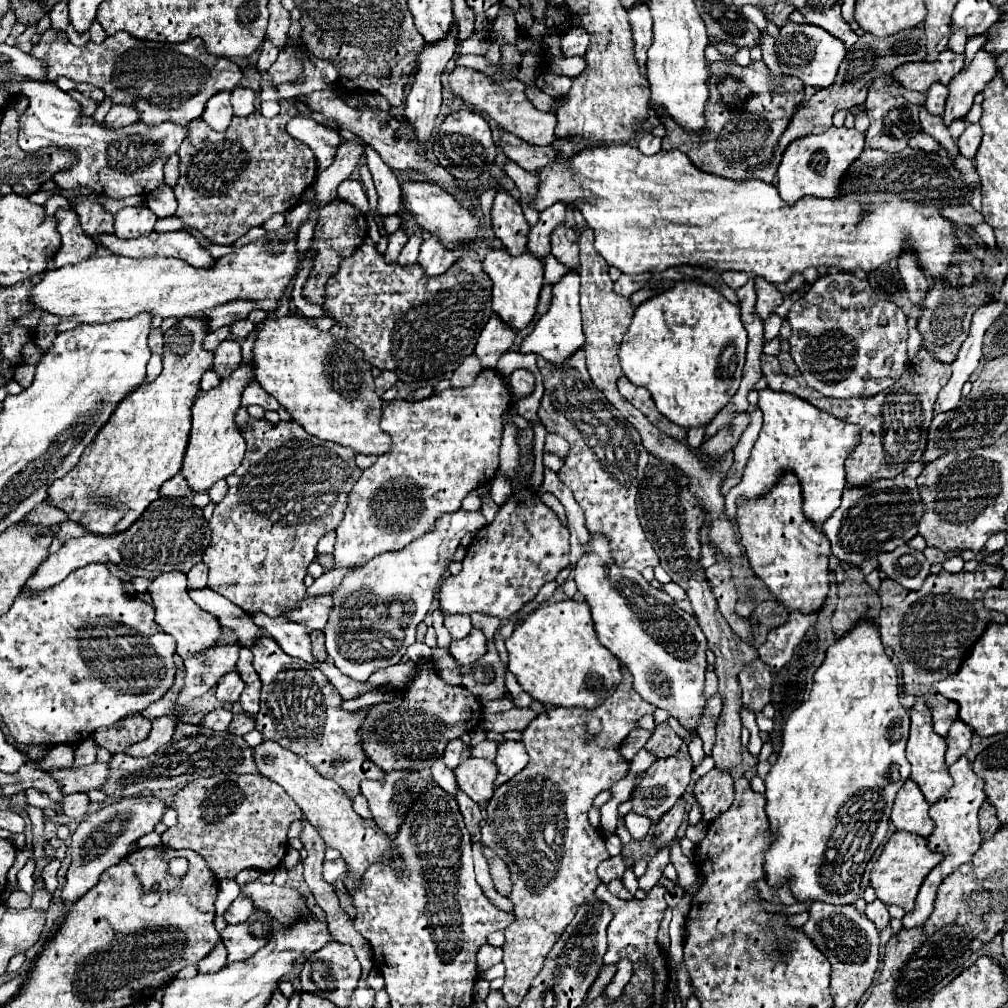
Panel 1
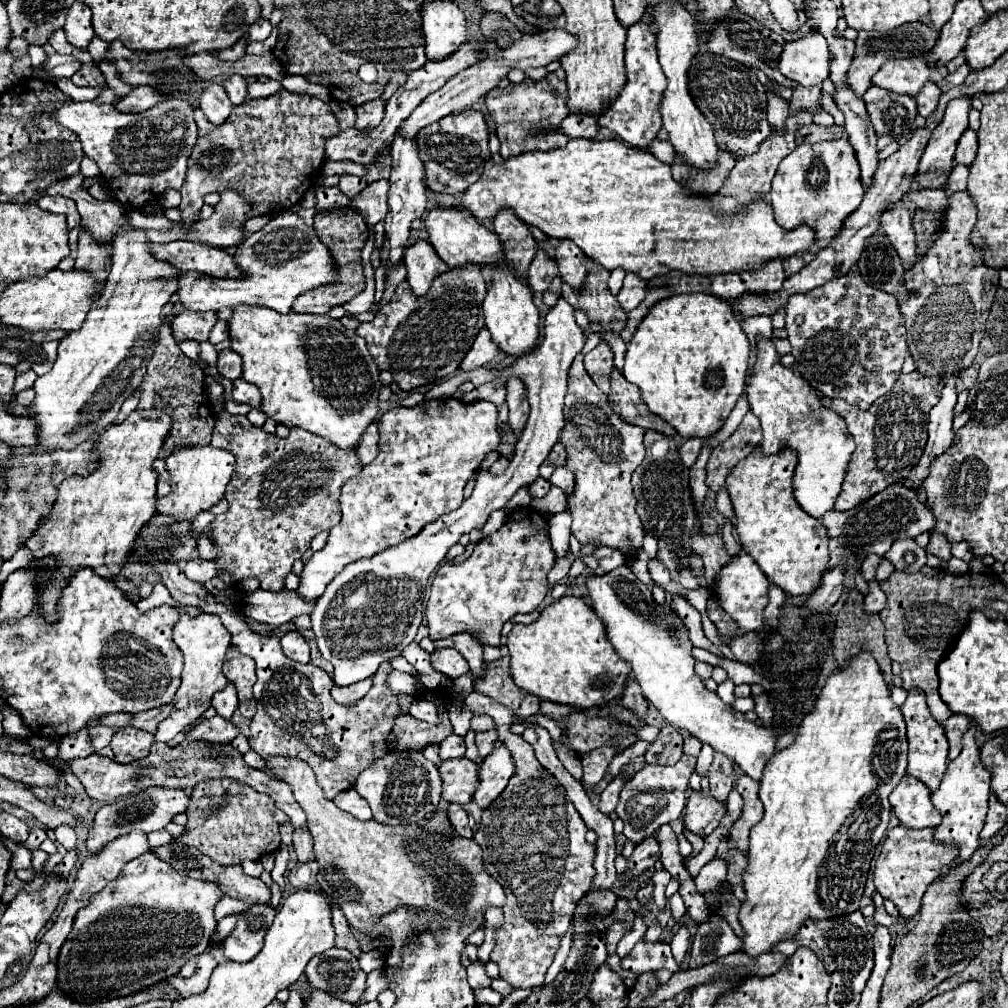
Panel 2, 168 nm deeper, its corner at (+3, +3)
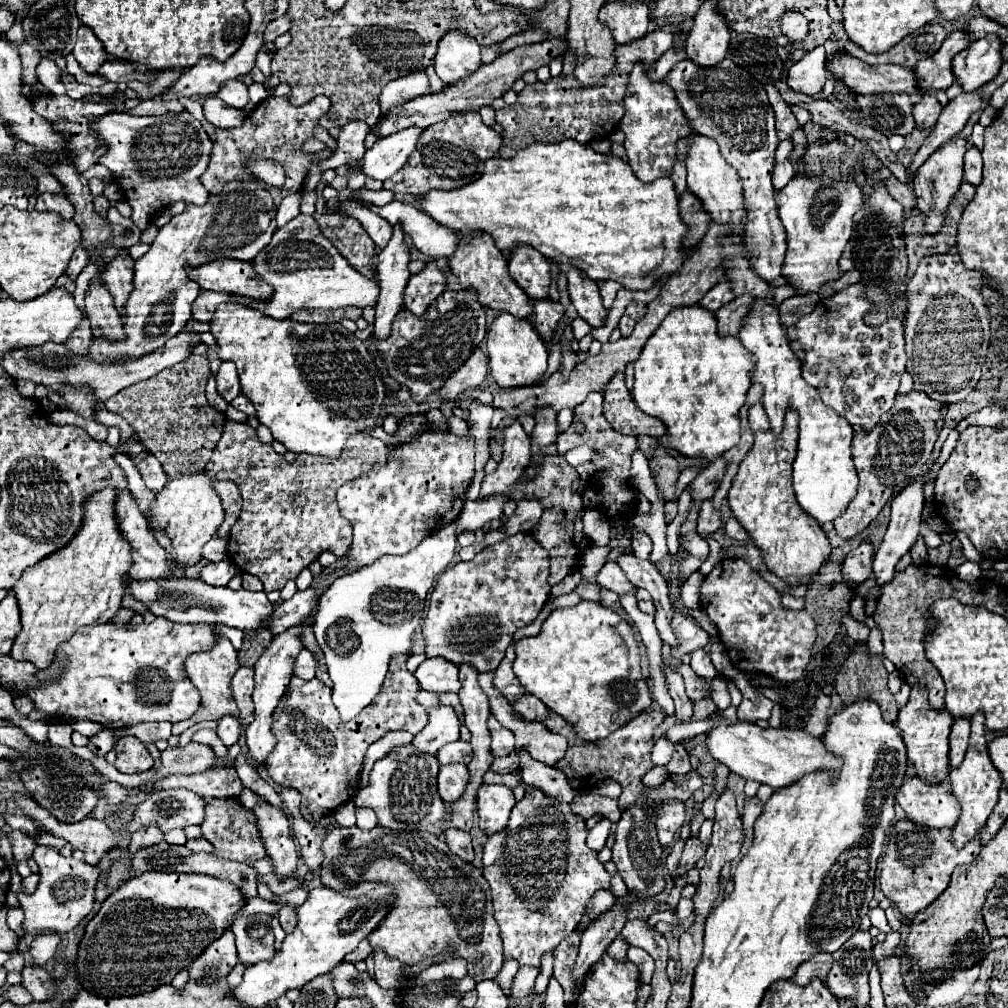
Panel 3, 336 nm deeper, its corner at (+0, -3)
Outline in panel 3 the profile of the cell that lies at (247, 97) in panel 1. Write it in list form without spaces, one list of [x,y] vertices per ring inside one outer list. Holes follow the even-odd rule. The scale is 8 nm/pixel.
[[[228,80],[222,84],[222,90],[218,90],[216,94],[222,102],[226,102],[232,108],[244,108],[250,100],[248,96],[248,88],[242,80]]]

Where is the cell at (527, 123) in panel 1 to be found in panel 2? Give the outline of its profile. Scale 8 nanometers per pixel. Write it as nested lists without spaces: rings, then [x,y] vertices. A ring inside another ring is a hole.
[[[569,114],[559,126],[559,134],[569,138],[595,138],[597,136],[597,118],[591,114]]]

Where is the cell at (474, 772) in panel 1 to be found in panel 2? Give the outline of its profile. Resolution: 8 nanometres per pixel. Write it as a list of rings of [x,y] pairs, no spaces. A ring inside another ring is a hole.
[[[469,758],[443,760],[439,766],[443,780],[443,798],[449,802],[469,804],[479,786],[479,766]]]

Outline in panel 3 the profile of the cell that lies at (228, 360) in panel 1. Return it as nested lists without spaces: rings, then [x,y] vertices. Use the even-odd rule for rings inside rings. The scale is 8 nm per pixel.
[[[222,362],[216,374],[216,388],[226,402],[232,402],[240,394],[240,382],[238,382],[238,372],[234,362]]]

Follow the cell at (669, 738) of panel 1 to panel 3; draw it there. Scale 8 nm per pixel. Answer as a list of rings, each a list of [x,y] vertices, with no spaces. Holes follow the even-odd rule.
[[[676,744],[672,760],[668,762],[668,772],[670,774],[688,774],[690,772],[690,760],[688,760],[688,752],[682,744]]]

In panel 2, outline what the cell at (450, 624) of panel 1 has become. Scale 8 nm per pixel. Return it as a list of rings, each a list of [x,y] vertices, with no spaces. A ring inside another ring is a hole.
[[[459,632],[455,636],[449,636],[447,640],[437,640],[433,642],[435,650],[451,646],[455,650],[459,650],[465,660],[471,666],[471,674],[473,676],[483,676],[483,654],[481,654],[481,644],[479,640],[475,640],[475,636],[471,636],[471,632]]]

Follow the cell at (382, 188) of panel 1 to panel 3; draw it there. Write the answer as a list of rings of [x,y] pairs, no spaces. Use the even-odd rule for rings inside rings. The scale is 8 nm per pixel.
[[[346,200],[344,204],[340,204],[340,208],[338,210],[346,210],[346,214],[348,216],[352,216],[352,218],[356,218],[360,224],[362,224],[362,228],[368,232],[368,236],[372,238],[372,242],[380,248],[380,250],[384,250],[386,248],[386,242],[390,242],[390,238],[392,238],[392,226],[384,220],[384,218],[380,218],[378,214],[372,214],[366,206],[362,206],[360,202],[350,202],[350,200]]]

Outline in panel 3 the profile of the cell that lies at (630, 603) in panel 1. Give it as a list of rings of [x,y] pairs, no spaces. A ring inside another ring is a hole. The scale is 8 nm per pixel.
[[[736,722],[734,726],[720,724],[714,728],[706,738],[710,754],[728,766],[734,774],[756,780],[760,784],[768,784],[772,788],[786,788],[792,786],[798,778],[826,770],[832,780],[838,778],[838,772],[842,770],[842,758],[828,752],[822,738],[816,738],[808,734],[806,730],[790,730],[790,728],[758,728],[756,724],[748,722]]]

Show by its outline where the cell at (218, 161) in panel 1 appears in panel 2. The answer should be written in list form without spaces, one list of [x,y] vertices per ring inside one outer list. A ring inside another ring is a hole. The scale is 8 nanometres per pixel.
[[[279,90],[273,96],[267,98],[255,98],[247,100],[241,106],[235,106],[229,120],[221,126],[213,126],[205,114],[195,108],[195,122],[199,128],[197,134],[197,144],[189,156],[189,168],[187,168],[187,178],[181,192],[181,218],[191,220],[193,216],[199,214],[203,206],[203,196],[209,192],[225,192],[227,188],[239,192],[249,204],[251,204],[251,214],[253,216],[263,216],[263,214],[277,214],[279,210],[285,212],[301,202],[305,192],[315,184],[321,164],[323,164],[323,140],[327,136],[335,136],[339,132],[339,124],[335,120],[333,110],[307,94],[295,94],[287,90]]]

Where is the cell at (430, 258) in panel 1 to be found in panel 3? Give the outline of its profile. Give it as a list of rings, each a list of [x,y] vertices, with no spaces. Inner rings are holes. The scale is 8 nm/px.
[[[428,262],[426,268],[414,276],[410,276],[404,290],[404,308],[414,316],[422,316],[428,306],[446,290],[446,274],[436,266],[436,262]]]

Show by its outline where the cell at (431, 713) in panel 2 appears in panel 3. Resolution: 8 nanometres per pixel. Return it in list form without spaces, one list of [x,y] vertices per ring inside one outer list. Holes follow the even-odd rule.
[[[450,706],[432,708],[428,726],[414,736],[412,744],[422,752],[436,754],[448,742],[458,740],[458,730],[460,730],[460,722]]]

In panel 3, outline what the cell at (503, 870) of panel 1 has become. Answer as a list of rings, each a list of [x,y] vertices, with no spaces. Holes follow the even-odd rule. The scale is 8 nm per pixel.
[[[336,826],[328,830],[324,840],[324,862],[322,862],[322,884],[332,890],[348,890],[364,880],[382,882],[396,888],[396,904],[390,914],[384,918],[378,930],[374,930],[368,940],[372,948],[382,948],[390,958],[400,960],[402,964],[414,966],[422,960],[430,960],[438,964],[446,960],[450,950],[456,958],[464,958],[468,962],[468,976],[478,984],[482,980],[494,980],[502,968],[502,938],[498,932],[498,924],[492,916],[492,898],[490,886],[482,876],[482,870],[474,868],[468,862],[462,862],[454,856],[448,844],[434,834],[428,832],[404,832],[404,830],[386,830],[376,826],[372,830],[360,828],[342,828]]]

